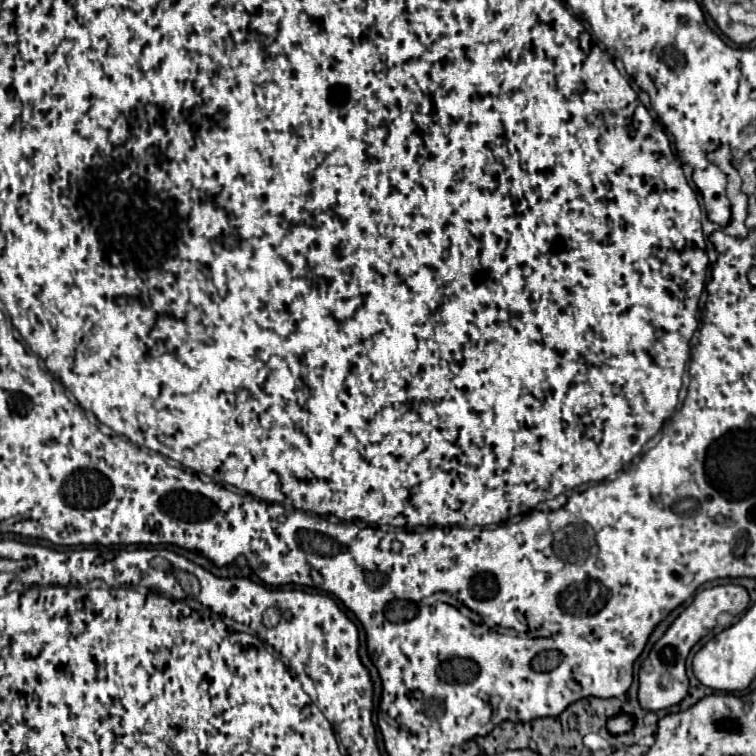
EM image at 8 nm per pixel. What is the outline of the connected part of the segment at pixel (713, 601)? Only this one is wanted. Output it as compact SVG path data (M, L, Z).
M723 584L705 588L699 594L695 594L693 602L673 620L673 624L665 630L665 634L651 646L647 658L641 662L639 668L639 704L645 710L663 710L669 706L679 704L689 690L689 680L685 674L685 660L691 652L691 648L709 634L715 624L717 616L727 614L741 614L749 604L749 594L745 588L735 584Z

